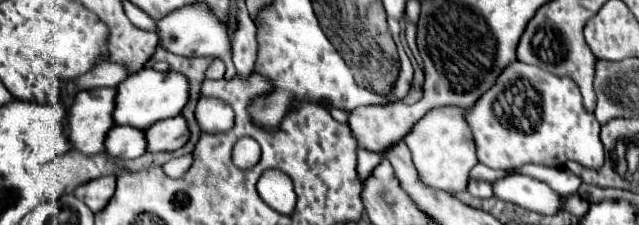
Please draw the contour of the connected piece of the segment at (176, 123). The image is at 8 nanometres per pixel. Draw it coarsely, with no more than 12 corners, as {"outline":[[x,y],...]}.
{"outline":[[183,116],[145,130],[147,152],[181,148],[189,130]]}

